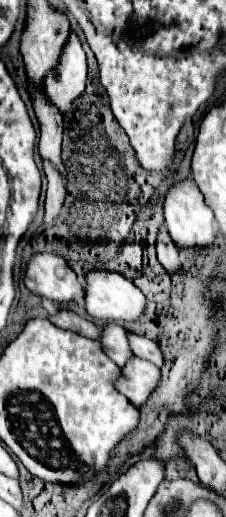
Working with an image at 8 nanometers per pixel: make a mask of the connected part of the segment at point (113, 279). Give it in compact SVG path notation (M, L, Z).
M92 271L86 277L86 311L92 319L104 323L118 323L128 325L142 319L146 313L146 297L144 293L124 275L110 273L110 271Z

